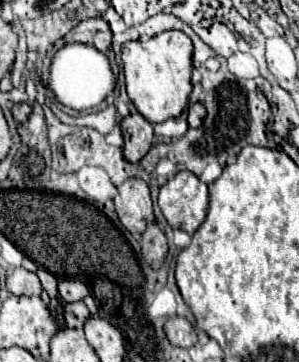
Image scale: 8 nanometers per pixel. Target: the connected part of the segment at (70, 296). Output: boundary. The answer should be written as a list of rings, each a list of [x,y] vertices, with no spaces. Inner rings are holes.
[[[66,278],[58,282],[57,290],[59,297],[63,303],[75,303],[75,301],[83,301],[89,295],[89,289],[85,283],[81,283],[78,279]]]

